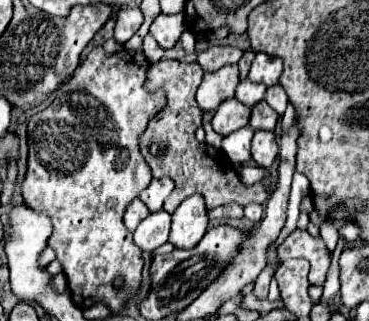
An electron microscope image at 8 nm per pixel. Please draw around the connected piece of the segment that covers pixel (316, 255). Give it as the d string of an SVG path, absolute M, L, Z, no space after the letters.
M295 230L279 246L279 260L285 260L285 256L305 258L311 264L309 282L323 286L325 274L329 270L331 254L327 252L325 242L321 238L313 238L311 234L303 232L303 230Z

